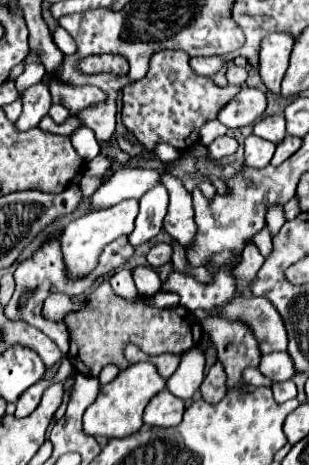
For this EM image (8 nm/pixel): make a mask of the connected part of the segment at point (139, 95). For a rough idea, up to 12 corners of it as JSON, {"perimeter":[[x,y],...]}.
{"perimeter":[[159,51],[121,89],[123,125],[147,151],[187,151],[241,91],[183,51]]}

